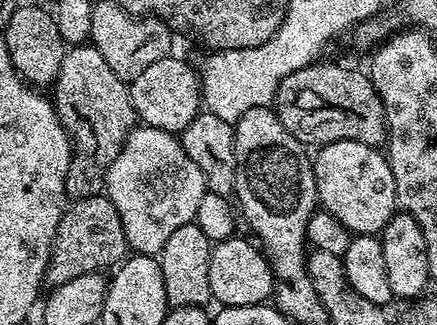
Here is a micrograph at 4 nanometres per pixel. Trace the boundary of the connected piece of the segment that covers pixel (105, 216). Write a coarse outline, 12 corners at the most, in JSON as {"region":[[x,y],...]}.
{"region":[[107,195],[73,200],[44,279],[55,286],[119,265],[129,252]]}

